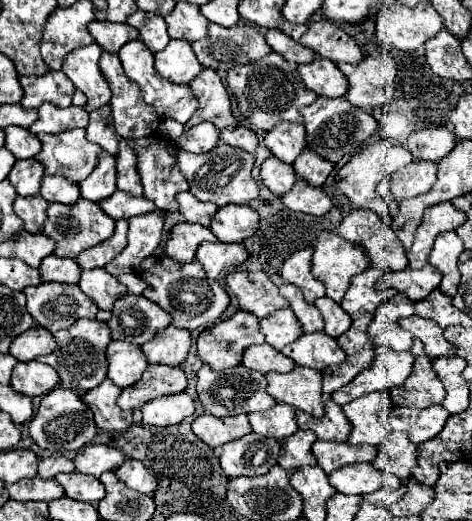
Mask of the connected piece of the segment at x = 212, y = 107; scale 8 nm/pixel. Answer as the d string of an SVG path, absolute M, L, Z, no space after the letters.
M203 69L193 83L189 83L193 89L199 109L193 113L193 117L187 121L187 127L199 125L203 121L213 123L219 129L225 129L229 125L237 125L237 119L231 113L231 101L229 95L219 79L219 75L213 69Z

